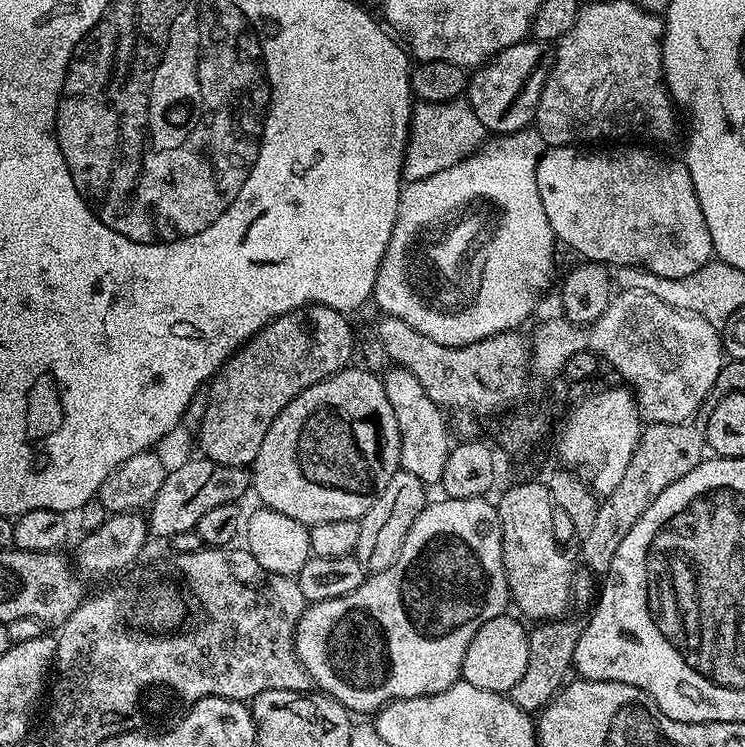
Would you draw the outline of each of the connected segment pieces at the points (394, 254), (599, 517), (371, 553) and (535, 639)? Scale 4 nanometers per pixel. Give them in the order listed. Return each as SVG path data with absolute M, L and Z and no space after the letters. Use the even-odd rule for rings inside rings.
M535 130L514 132L510 136L496 134L457 165L439 170L425 180L405 183L400 189L396 219L400 226L394 226L400 230L400 240L410 238L412 231L421 225L433 227L437 216L442 216L448 212L448 208L454 208L472 196L492 196L493 200L500 200L500 204L504 204L504 224L501 224L502 234L488 252L479 303L468 308L468 312L460 312L460 316L440 316L440 312L428 312L424 304L416 304L416 296L412 296L412 292L408 292L408 284L404 284L404 248L390 246L386 248L376 279L374 304L381 308L380 312L401 319L407 326L412 326L414 330L446 347L465 347L502 332L502 322L506 322L502 316L506 316L504 306L508 304L506 298L510 292L510 272L516 272L516 264L524 264L526 252L530 252L530 248L554 248L552 227L544 218L542 194L538 194L536 177L538 162L545 148L544 141ZM500 282L506 286L500 288Z
M689 422L687 424L649 424L640 433L640 441L630 458L630 464L626 466L626 474L622 474L622 482L618 482L618 487L612 491L609 496L603 497L599 501L599 508L595 515L595 523L591 528L590 534L579 541L578 551L582 557L583 567L590 570L591 573L606 574L610 570L610 562L614 562L614 554L618 554L618 546L622 546L622 538L630 534L630 529L642 514L678 478L686 478L690 470L697 468L706 458L706 441L704 438L704 424L698 422Z
M398 470L386 482L386 490L366 510L366 514L360 519L358 530L358 546L355 550L356 561L364 568L365 573L371 574L386 570L398 558L402 550L402 542L406 542L406 534L410 534L410 526L418 518L418 514L426 503L426 486L414 474Z
M568 618L550 619L547 622L537 623L529 631L526 674L522 674L522 678L514 682L510 693L511 700L522 711L529 714L539 713L569 679L568 671L570 673L573 671L574 650L578 646L578 638L582 631L579 623L576 625L571 622L572 620Z

